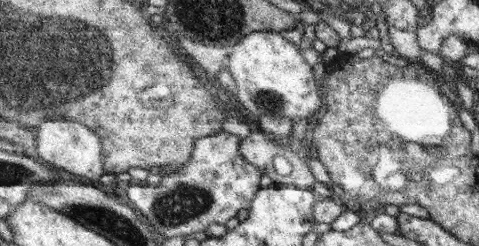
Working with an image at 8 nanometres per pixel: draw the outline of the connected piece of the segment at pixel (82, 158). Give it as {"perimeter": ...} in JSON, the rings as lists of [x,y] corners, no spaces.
{"perimeter":[[[56,118],[40,124],[36,129],[38,135],[38,145],[35,154],[41,161],[50,163],[59,171],[68,171],[74,175],[87,177],[93,182],[97,182],[99,177],[107,173],[103,155],[103,138],[95,130],[80,122],[68,121],[66,118]]]}

